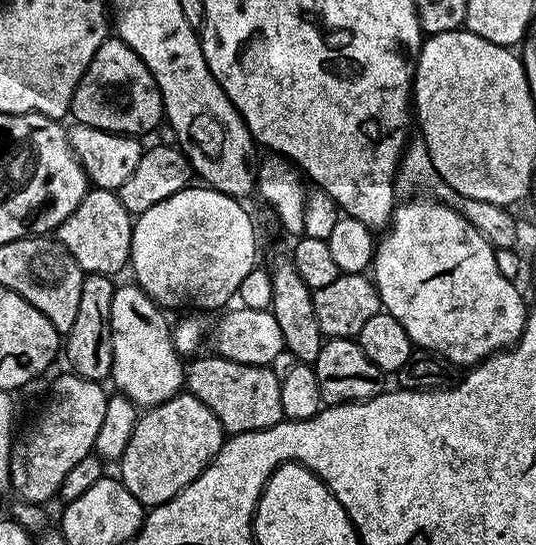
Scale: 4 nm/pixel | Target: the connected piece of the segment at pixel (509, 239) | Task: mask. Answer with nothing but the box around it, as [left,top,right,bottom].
[396,141,518,248]

